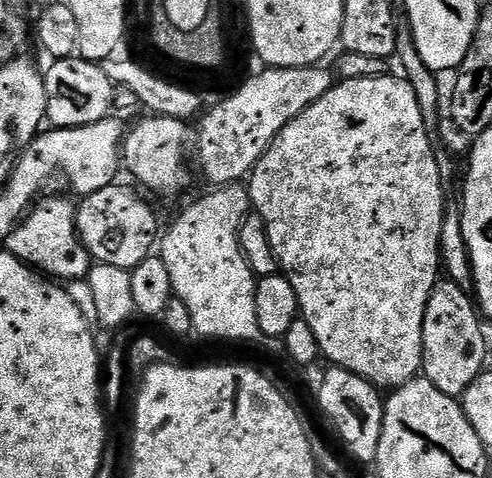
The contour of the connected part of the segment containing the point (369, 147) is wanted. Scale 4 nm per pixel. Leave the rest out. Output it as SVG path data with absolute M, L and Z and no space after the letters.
M389 74L387 76L378 77L360 77L358 80L343 80L335 83L333 88L328 90L328 94L324 94L324 98L320 98L316 102L312 102L312 106L308 106L308 110L304 110L292 122L288 122L288 126L284 126L284 130L280 130L280 134L270 143L270 149L266 151L258 160L258 164L248 177L248 191L250 194L250 203L253 211L260 214L260 218L264 218L264 226L268 230L268 242L272 242L272 250L278 259L278 266L281 275L288 278L288 282L292 282L292 290L296 290L296 298L298 299L298 310L300 318L312 329L312 334L316 334L316 342L318 343L318 351L323 357L330 359L329 363L336 368L343 368L352 374L356 374L360 378L364 378L369 384L377 386L382 390L393 390L399 388L402 384L407 384L409 380L415 379L422 371L422 335L424 334L424 310L428 306L428 298L432 294L435 284L440 279L440 245L442 243L442 219L446 217L448 205L446 205L446 192L442 189L442 180L444 180L443 172L438 169L438 157L436 148L430 145L430 132L426 129L427 113L420 110L420 104L416 98L416 91L408 84L406 80L402 80L397 74Z

